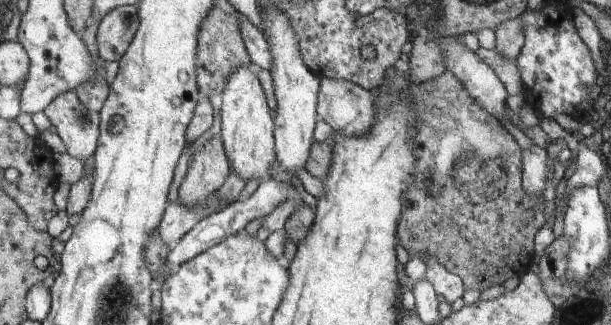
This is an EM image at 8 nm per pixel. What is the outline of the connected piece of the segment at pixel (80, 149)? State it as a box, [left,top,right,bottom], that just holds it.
[44,90,102,161]

